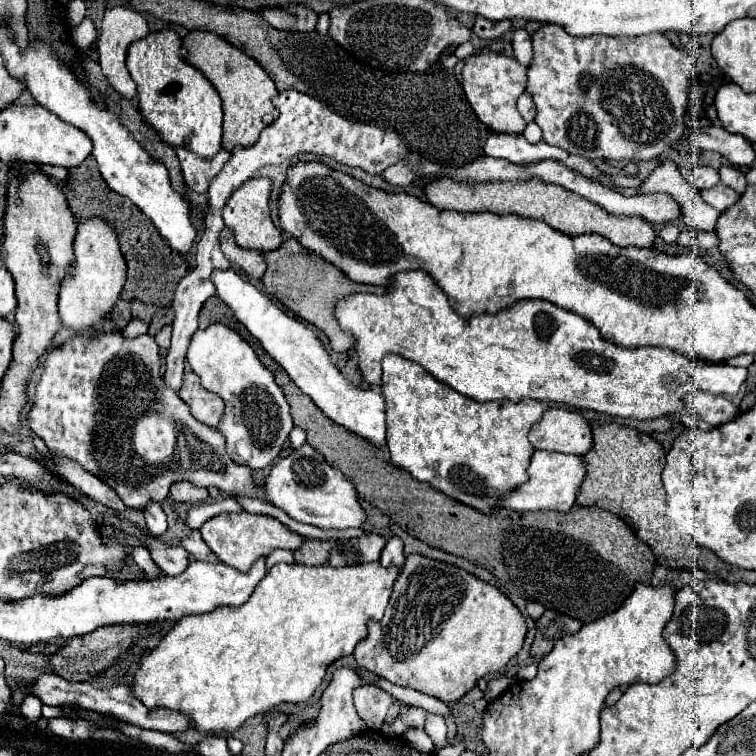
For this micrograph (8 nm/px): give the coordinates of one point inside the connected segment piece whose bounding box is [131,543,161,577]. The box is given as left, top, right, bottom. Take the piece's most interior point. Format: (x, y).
(141, 556)

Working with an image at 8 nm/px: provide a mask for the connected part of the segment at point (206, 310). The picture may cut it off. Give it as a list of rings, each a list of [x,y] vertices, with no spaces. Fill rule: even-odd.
[[[219,297],[207,299],[207,303],[203,305],[203,313],[201,313],[199,319],[201,319],[201,321],[199,321],[201,327],[207,327],[207,325],[211,325],[211,323],[223,323],[223,325],[235,329],[243,339],[253,341],[251,335],[247,333],[247,329],[245,329],[239,321],[235,321],[235,317],[231,315],[231,311],[227,311],[227,305],[225,305]]]

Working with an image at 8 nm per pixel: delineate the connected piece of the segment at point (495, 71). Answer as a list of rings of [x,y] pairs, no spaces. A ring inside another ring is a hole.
[[[479,53],[467,57],[463,67],[463,91],[477,119],[485,123],[491,131],[517,133],[517,135],[523,133],[527,121],[517,111],[517,99],[525,91],[527,83],[525,71],[527,71],[525,65],[521,65],[517,59],[497,53]]]

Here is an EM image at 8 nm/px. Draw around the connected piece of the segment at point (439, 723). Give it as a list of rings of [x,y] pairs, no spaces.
[[[435,713],[425,715],[425,733],[433,739],[433,743],[445,743],[447,741],[447,727],[445,719]]]

